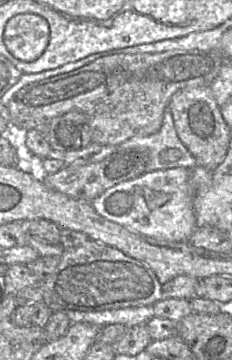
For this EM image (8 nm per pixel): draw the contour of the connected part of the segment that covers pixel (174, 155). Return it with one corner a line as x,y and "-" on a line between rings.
168,106
164,112
161,129
157,133
131,138
117,147
147,151
146,173
173,168
191,169
199,165
197,159
179,139

